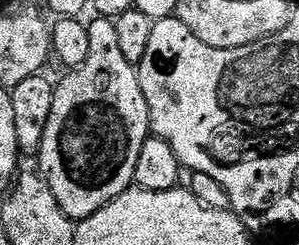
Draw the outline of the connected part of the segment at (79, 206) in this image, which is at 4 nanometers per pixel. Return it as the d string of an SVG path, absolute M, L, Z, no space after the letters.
M93 18L87 24L91 38L91 54L83 66L66 71L65 77L55 84L55 106L51 106L51 119L47 122L47 134L43 134L43 146L39 153L40 175L51 186L51 194L69 219L80 222L91 218L107 202L119 198L127 189L134 187L135 166L139 166L139 153L143 142L151 135L149 107L143 98L143 86L139 86L137 69L123 58L115 23L109 18Z

